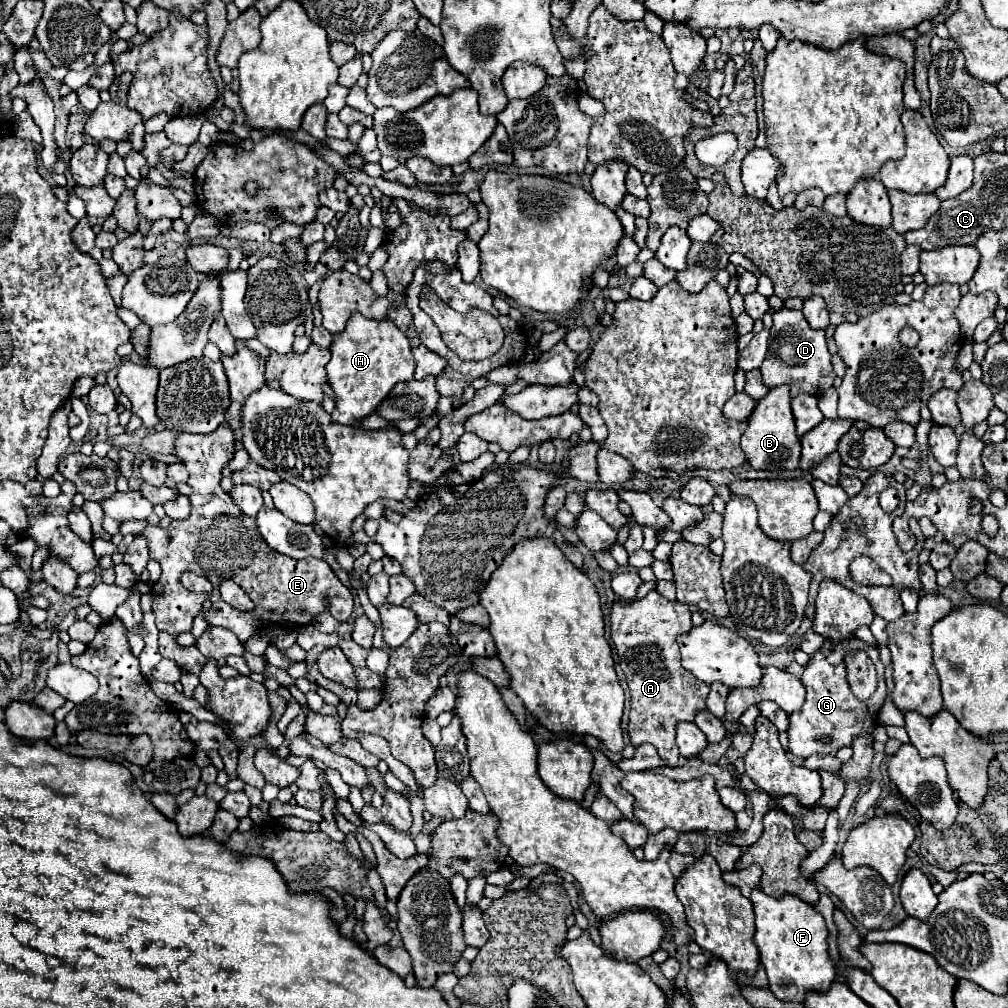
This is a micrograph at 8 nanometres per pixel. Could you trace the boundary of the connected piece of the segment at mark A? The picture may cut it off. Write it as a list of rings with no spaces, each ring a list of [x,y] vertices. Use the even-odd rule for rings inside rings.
[[[656,589],[650,591],[644,599],[636,599],[632,603],[614,601],[612,605],[610,637],[618,651],[620,667],[626,675],[628,689],[630,689],[630,723],[628,723],[630,741],[634,747],[642,743],[652,743],[668,767],[676,767],[680,759],[678,745],[676,745],[676,725],[680,721],[694,721],[696,713],[706,709],[706,697],[710,693],[708,685],[704,685],[702,681],[696,681],[680,665],[680,651],[676,645],[676,637],[682,633],[688,633],[690,629],[692,629],[692,621],[690,621],[688,605],[682,605],[678,601],[668,601]]]

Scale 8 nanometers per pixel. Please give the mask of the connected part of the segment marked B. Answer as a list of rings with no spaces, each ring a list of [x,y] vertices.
[[[786,385],[770,389],[770,393],[758,401],[752,417],[748,419],[748,429],[744,431],[740,445],[746,453],[748,463],[754,469],[766,471],[794,471],[800,461],[800,439],[794,427],[794,415],[790,409],[790,389]]]

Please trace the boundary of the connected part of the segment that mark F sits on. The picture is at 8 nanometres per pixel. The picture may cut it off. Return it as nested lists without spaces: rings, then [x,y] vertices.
[[[754,889],[750,897],[756,913],[756,945],[766,969],[770,991],[780,1001],[804,1003],[810,991],[828,991],[836,979],[836,965],[828,953],[828,927],[824,917],[796,895],[780,899]]]

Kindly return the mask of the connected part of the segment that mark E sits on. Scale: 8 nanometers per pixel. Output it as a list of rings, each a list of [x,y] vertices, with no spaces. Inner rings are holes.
[[[224,421],[220,429],[206,435],[180,433],[174,441],[174,455],[188,467],[190,493],[190,517],[186,521],[172,521],[168,529],[148,525],[142,535],[148,539],[150,557],[162,565],[160,579],[152,585],[152,613],[156,615],[156,627],[170,635],[180,635],[192,629],[194,617],[202,611],[202,601],[210,599],[212,609],[204,613],[208,625],[220,625],[246,643],[262,627],[280,625],[286,631],[312,625],[320,613],[328,610],[332,617],[344,622],[350,617],[354,607],[354,597],[346,585],[334,575],[324,559],[304,559],[296,561],[284,557],[268,547],[256,529],[256,519],[244,515],[230,495],[220,487],[222,469],[234,457],[236,437],[230,425]],[[184,571],[194,571],[204,575],[212,585],[212,593],[192,593],[182,587],[180,575]],[[232,579],[240,585],[246,595],[254,601],[256,609],[252,613],[242,613],[220,597],[220,583]],[[322,597],[330,597],[330,605],[322,603]]]

